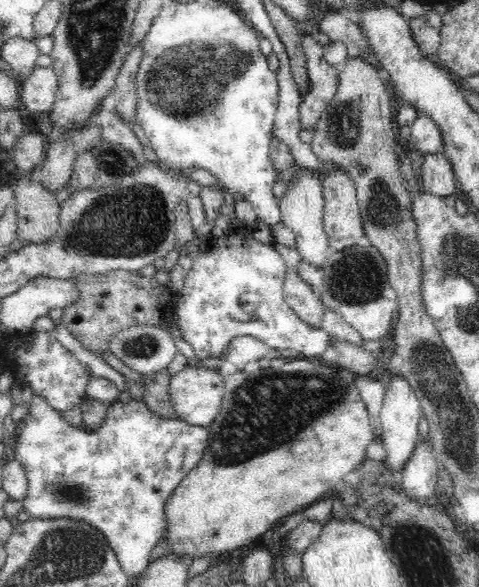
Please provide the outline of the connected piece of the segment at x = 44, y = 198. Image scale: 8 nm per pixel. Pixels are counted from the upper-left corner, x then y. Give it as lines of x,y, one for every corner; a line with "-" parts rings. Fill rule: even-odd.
18,181
16,194
18,240
22,244
36,244
36,240
48,241
56,233
56,216
60,216
61,202
41,183
25,184

